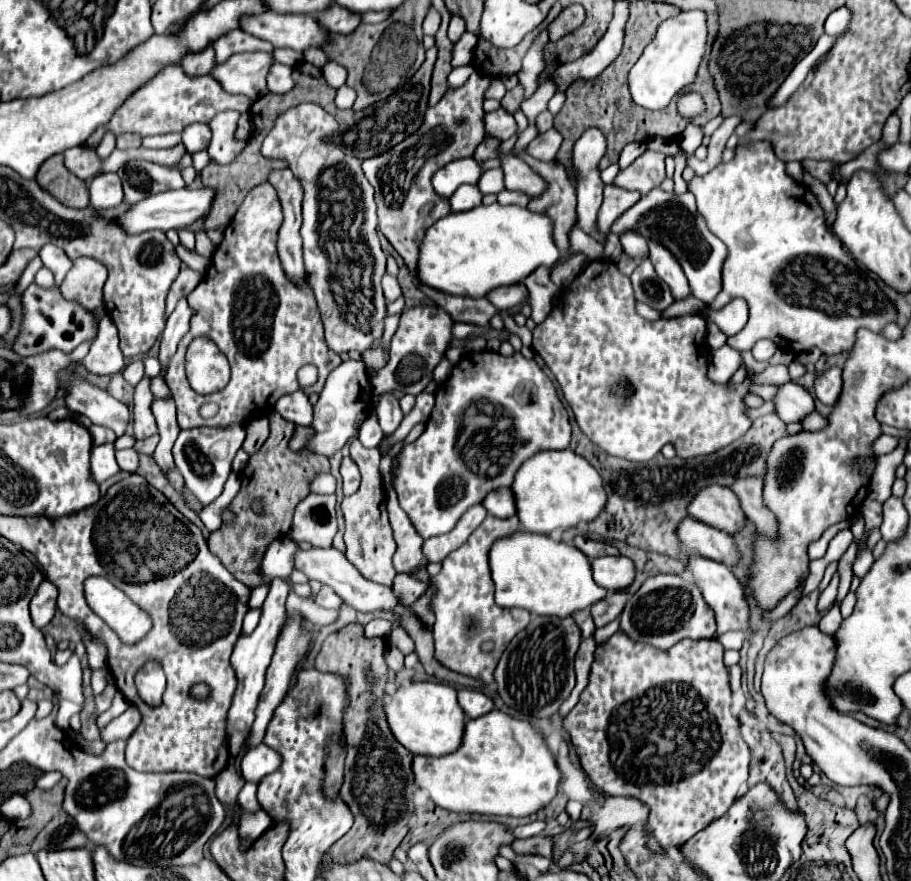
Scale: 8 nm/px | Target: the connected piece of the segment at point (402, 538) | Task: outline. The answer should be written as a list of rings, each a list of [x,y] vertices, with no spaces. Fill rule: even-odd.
[[[393,486],[389,488],[389,494],[387,494],[387,510],[389,510],[389,522],[393,528],[393,536],[397,542],[393,566],[397,572],[415,572],[423,564],[427,564],[427,560],[421,554],[423,538],[417,534],[417,530],[411,524],[411,520],[407,518],[407,514],[399,508]]]

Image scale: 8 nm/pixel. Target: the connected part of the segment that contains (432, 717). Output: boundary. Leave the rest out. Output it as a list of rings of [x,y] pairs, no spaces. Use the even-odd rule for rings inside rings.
[[[413,682],[399,686],[385,700],[385,718],[395,734],[395,740],[413,754],[443,756],[455,752],[463,738],[465,714],[457,704],[457,690],[441,682]]]

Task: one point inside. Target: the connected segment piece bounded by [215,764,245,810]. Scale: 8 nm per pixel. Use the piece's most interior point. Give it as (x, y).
(229, 783)

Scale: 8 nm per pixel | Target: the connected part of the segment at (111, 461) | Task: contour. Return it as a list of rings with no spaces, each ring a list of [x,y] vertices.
[[[103,444],[103,446],[95,446],[91,452],[91,472],[97,484],[101,484],[103,480],[111,478],[113,474],[119,472],[119,466],[115,462],[115,448],[113,444]]]

